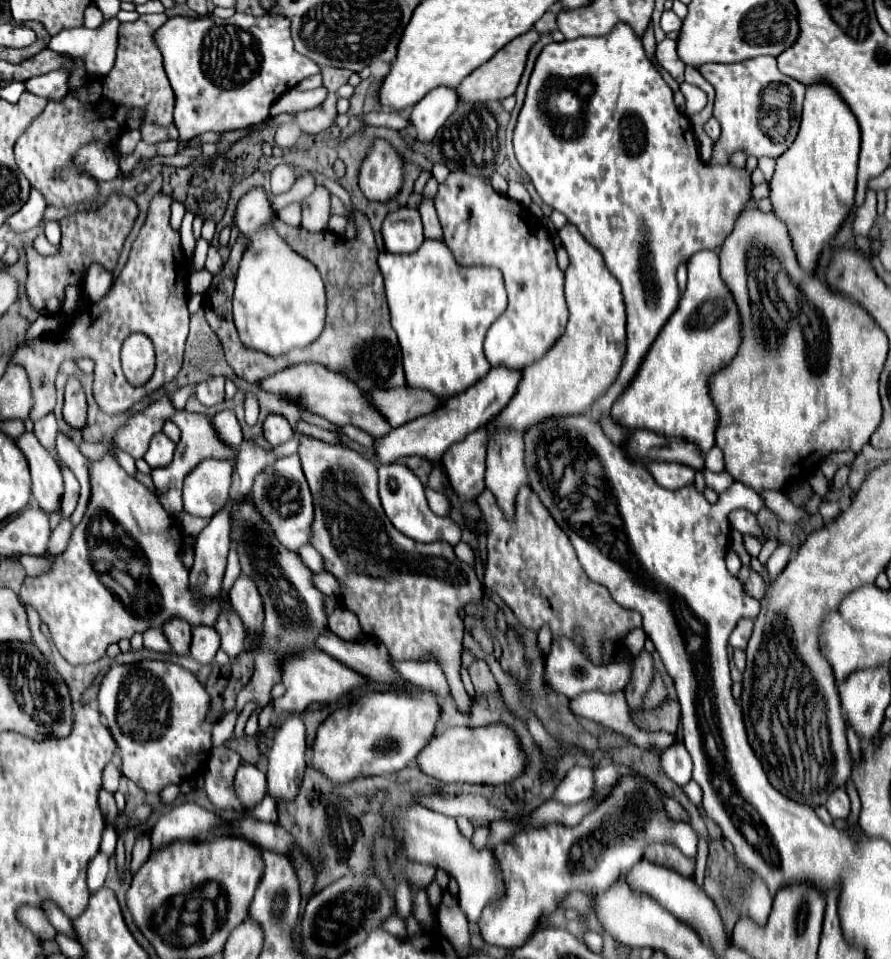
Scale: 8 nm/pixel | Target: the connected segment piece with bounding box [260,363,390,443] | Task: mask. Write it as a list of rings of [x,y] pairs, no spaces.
[[[300,363],[294,367],[288,367],[284,371],[278,371],[276,375],[264,379],[260,383],[260,387],[268,393],[276,393],[286,397],[288,401],[296,403],[300,409],[310,411],[314,415],[324,417],[330,423],[336,425],[354,425],[358,429],[362,429],[364,433],[368,433],[372,437],[372,441],[376,443],[380,437],[390,433],[388,423],[384,423],[384,419],[380,419],[370,407],[368,401],[364,399],[362,391],[354,385],[348,383],[348,379],[340,379],[340,375],[336,375],[334,371],[328,371],[320,365],[314,363]]]

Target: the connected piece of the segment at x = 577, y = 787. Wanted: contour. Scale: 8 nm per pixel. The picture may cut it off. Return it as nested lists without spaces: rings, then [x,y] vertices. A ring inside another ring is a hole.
[[[575,767],[556,789],[556,799],[564,805],[576,805],[594,793],[594,777],[589,768]]]

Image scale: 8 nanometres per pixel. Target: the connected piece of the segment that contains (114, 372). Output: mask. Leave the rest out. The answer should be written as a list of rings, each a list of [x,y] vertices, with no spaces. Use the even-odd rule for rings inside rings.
[[[158,193],[152,199],[146,223],[132,245],[126,267],[114,279],[108,295],[100,303],[92,305],[90,311],[82,313],[76,319],[76,325],[70,329],[68,343],[60,339],[52,339],[48,333],[48,335],[40,335],[30,345],[24,345],[14,353],[10,363],[20,363],[28,371],[28,377],[30,377],[34,405],[29,418],[33,422],[47,415],[56,405],[55,380],[60,359],[90,357],[94,361],[92,393],[98,407],[108,415],[126,413],[142,397],[170,383],[178,375],[182,367],[184,343],[188,337],[190,265],[180,245],[178,231],[170,227],[170,205],[172,205],[170,195]],[[132,333],[148,335],[156,347],[154,377],[142,387],[130,385],[120,367],[122,341]]]

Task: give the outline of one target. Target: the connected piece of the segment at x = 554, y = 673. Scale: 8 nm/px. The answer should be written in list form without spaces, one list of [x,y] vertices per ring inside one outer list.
[[[558,639],[551,644],[550,651],[546,657],[546,674],[544,681],[548,687],[566,699],[574,699],[583,692],[590,690],[599,690],[604,693],[614,693],[622,691],[626,683],[630,681],[631,663],[630,659],[626,661],[612,661],[608,665],[595,666],[576,649],[576,645],[568,639]]]

